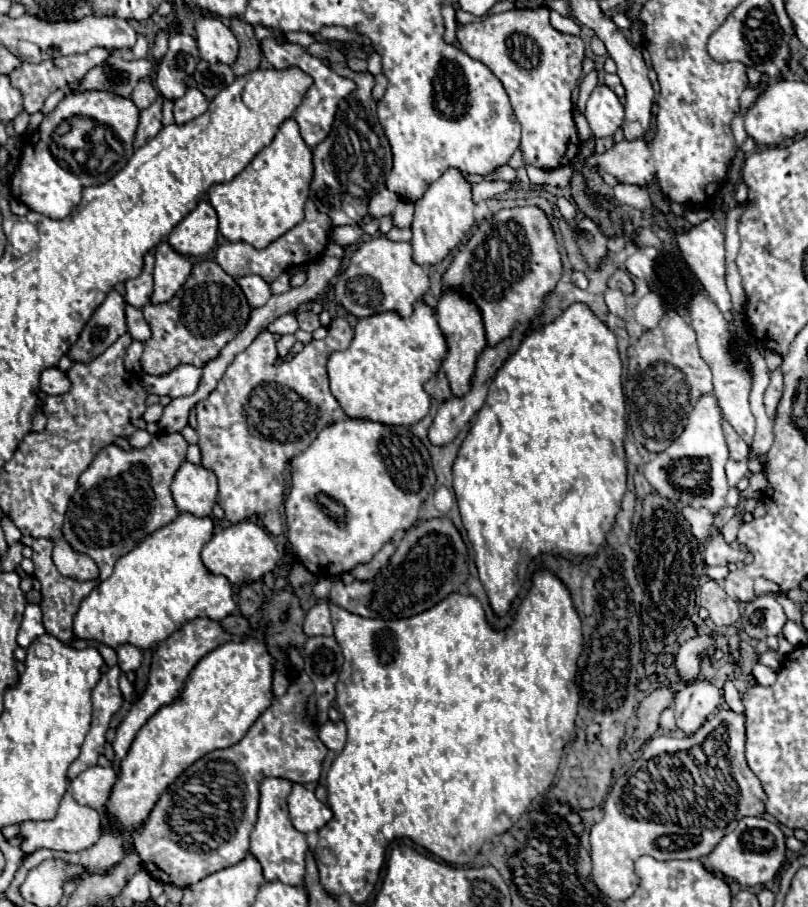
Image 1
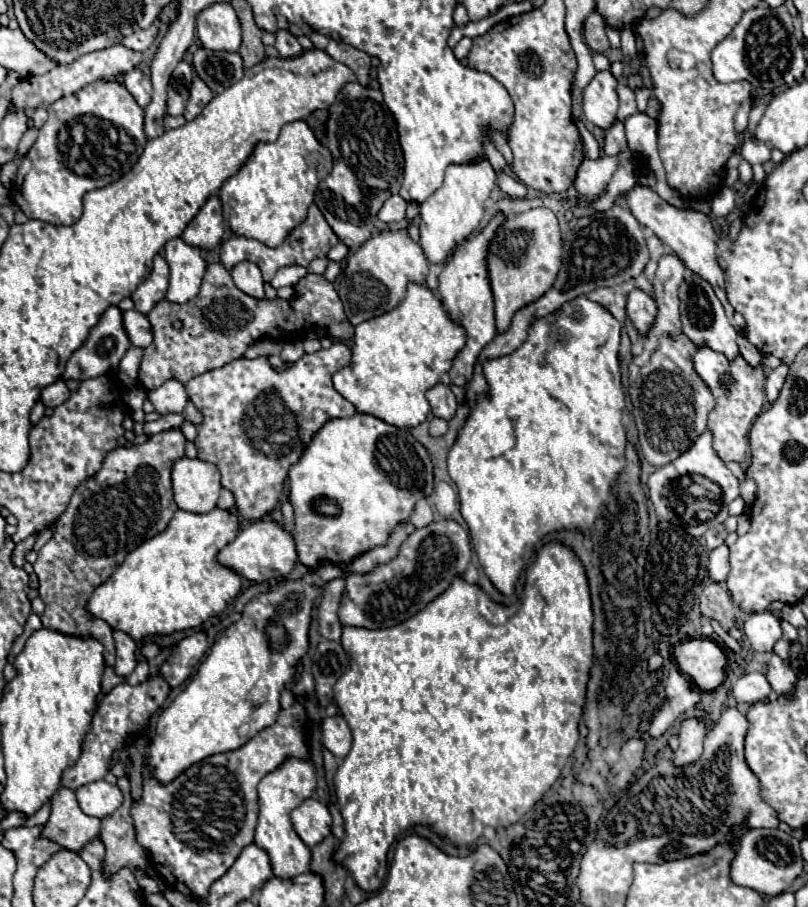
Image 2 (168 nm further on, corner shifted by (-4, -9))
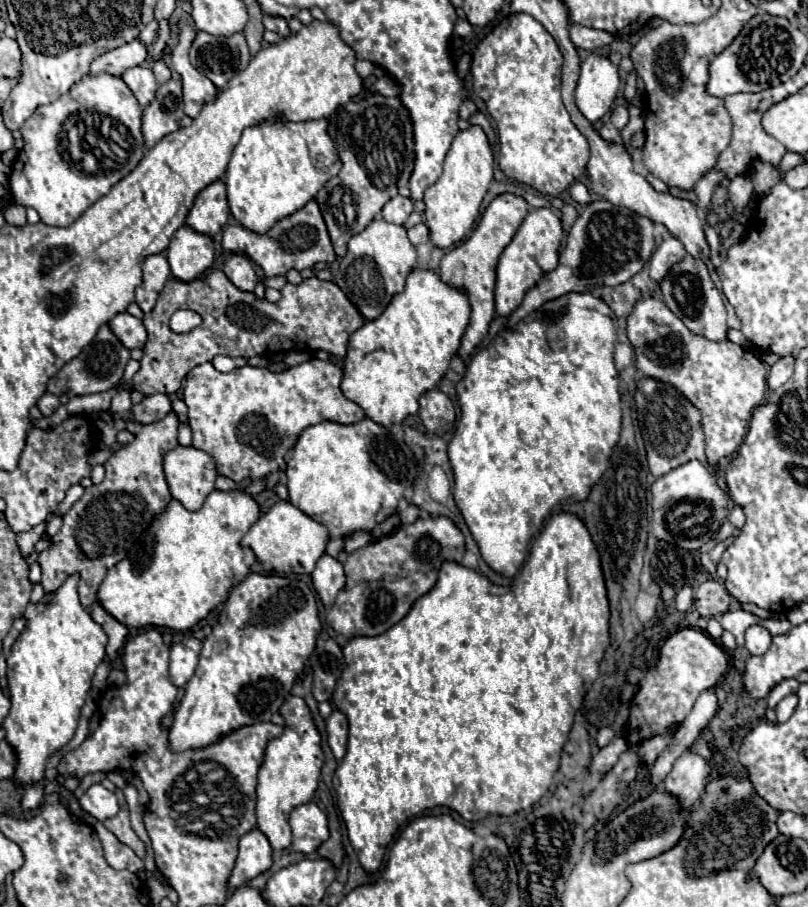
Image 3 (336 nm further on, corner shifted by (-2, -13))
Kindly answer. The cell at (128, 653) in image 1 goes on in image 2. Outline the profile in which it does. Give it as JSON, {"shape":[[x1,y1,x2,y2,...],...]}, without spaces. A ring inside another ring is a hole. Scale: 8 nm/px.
{"shape":[[115,631,113,637,115,637,115,647,117,647,115,673,121,675,121,677,127,677,135,669,135,665,137,665,137,657,135,657,137,643,129,635,125,635,121,631]]}

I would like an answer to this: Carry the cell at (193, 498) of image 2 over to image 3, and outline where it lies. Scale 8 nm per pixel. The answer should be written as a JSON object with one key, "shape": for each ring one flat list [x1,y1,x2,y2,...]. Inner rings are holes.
{"shape":[[177,445,165,453,163,471,171,495,189,511,197,511,205,501,205,495,215,489,217,469,207,451]]}

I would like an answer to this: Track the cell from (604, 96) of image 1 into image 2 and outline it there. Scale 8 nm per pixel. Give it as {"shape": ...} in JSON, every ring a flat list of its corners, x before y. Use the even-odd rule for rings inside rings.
{"shape":[[601,71,595,75,595,79,587,85,587,91,583,93,585,119,601,127,603,131,609,131,617,119,619,99,615,87,615,77,609,71]]}

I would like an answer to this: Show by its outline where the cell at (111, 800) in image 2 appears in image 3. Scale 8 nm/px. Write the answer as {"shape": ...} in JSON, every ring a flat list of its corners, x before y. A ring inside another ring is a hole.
{"shape":[[101,783,97,785,91,785,79,799,81,807,91,813,95,819,99,821,105,821,109,817,115,817,117,811,119,811,119,803,117,803,117,797,115,793,107,791]]}

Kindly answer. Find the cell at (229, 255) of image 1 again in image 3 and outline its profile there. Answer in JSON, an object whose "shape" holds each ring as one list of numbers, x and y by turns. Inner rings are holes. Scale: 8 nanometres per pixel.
{"shape":[[315,199,309,201,305,207,301,207,299,211,295,211,293,215,277,221,273,225,273,229,269,229,263,235,253,233,239,223,227,225,223,231,223,249,225,251,241,251,241,253,251,255,251,259,255,259,257,265,261,265,261,269,265,271,267,277,285,275,291,269,303,271,303,269,307,269,319,261,331,265,337,259,333,253,331,241,329,241,329,233,327,233,323,215,321,215]]}

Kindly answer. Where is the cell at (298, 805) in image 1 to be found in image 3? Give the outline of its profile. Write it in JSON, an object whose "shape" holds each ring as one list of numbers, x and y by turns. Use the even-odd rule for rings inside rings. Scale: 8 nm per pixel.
{"shape":[[313,801,295,807,289,813,289,825,293,833,293,851,313,853,325,839,329,839,327,817]]}

